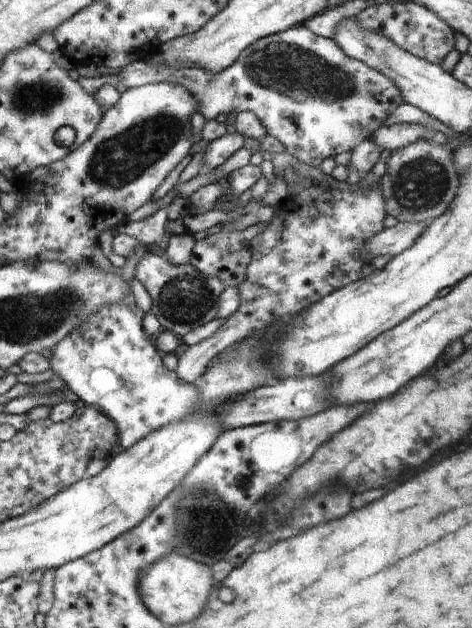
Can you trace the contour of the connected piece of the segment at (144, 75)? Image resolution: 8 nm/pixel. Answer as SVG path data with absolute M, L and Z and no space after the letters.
M303 24L253 42L241 51L234 64L216 74L194 67L171 71L168 66L152 66L147 61L131 62L122 71L115 73L117 84L121 83L126 88L159 82L184 84L196 102L196 112L207 121L232 112L253 112L266 128L267 134L282 142L288 154L314 168L319 167L325 158L354 150L364 140L371 139L378 126L403 104L400 91L388 76L350 58L334 40L314 34Z

